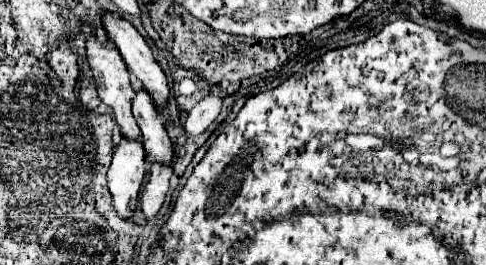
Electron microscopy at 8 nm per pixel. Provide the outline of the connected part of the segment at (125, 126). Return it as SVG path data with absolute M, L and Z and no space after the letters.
M87 25L81 27L81 33L83 33L85 43L87 43L87 59L89 59L91 73L93 73L97 91L99 91L99 99L113 109L121 133L123 133L125 137L129 137L129 139L139 139L141 131L139 131L139 125L135 123L135 117L133 117L133 113L131 113L131 97L135 95L135 91L131 91L131 89L133 89L133 87L131 87L131 75L129 75L129 71L127 71L125 61L121 59L117 47L115 47L111 41L101 43L101 41L97 39L97 35L95 35Z

